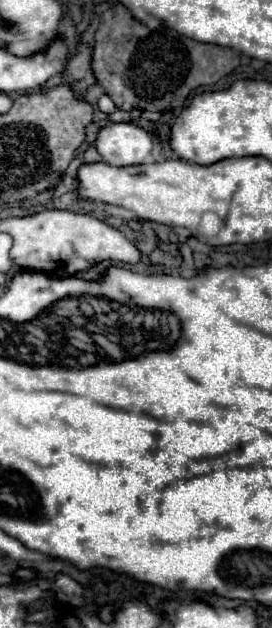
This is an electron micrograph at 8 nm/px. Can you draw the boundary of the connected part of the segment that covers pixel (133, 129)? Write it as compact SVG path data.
M107 123L99 129L95 147L109 165L145 163L151 153L151 135L135 123Z

